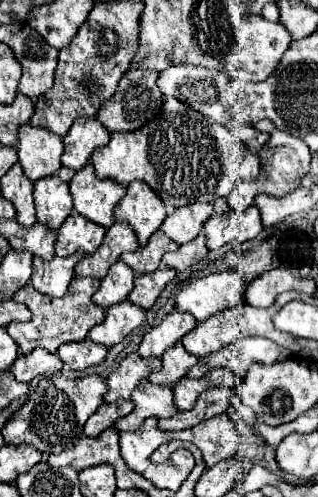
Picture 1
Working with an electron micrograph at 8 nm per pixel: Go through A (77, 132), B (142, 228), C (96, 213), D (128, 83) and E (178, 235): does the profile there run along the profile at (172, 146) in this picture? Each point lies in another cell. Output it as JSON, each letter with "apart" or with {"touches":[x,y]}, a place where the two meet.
{"A":{"touches":[99,147]},"B":{"touches":[152,190]},"C":{"touches":[104,179]},"D":{"touches":[143,124]},"E":{"touches":[191,203]}}

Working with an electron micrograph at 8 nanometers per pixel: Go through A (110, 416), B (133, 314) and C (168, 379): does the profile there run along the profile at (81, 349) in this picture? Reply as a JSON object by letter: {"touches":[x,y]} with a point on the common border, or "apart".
{"A":"apart","B":{"touches":[97,342]},"C":"apart"}

